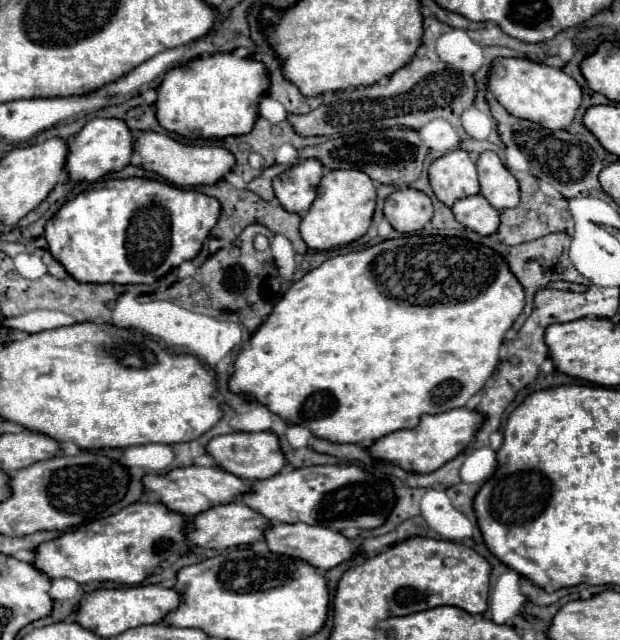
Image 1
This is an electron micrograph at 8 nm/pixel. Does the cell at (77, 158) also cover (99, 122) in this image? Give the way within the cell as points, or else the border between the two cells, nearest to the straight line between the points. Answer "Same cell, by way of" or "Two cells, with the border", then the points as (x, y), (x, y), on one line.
Same cell, by way of (110, 132)

